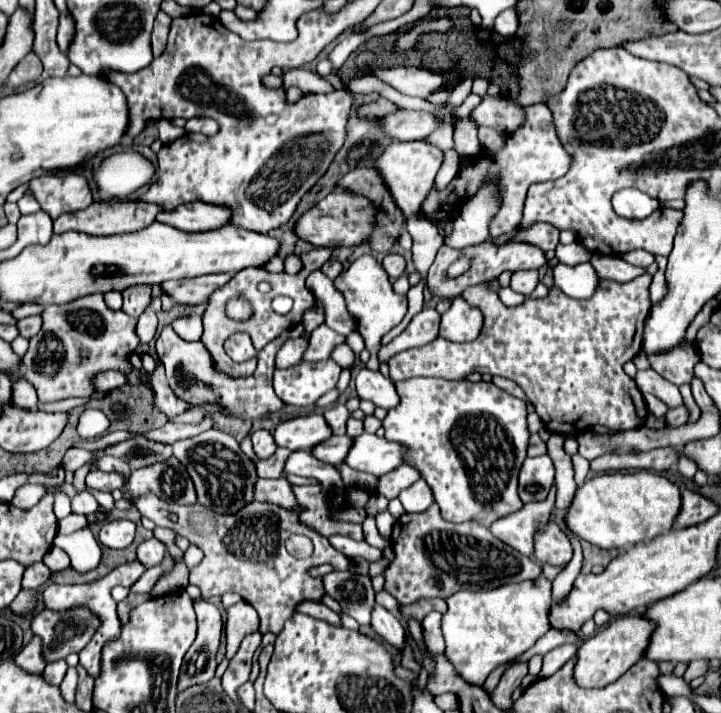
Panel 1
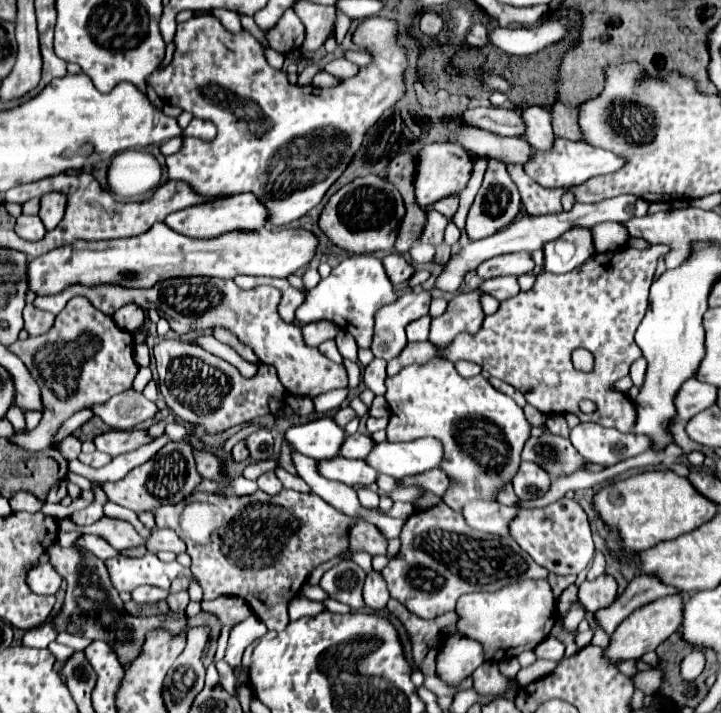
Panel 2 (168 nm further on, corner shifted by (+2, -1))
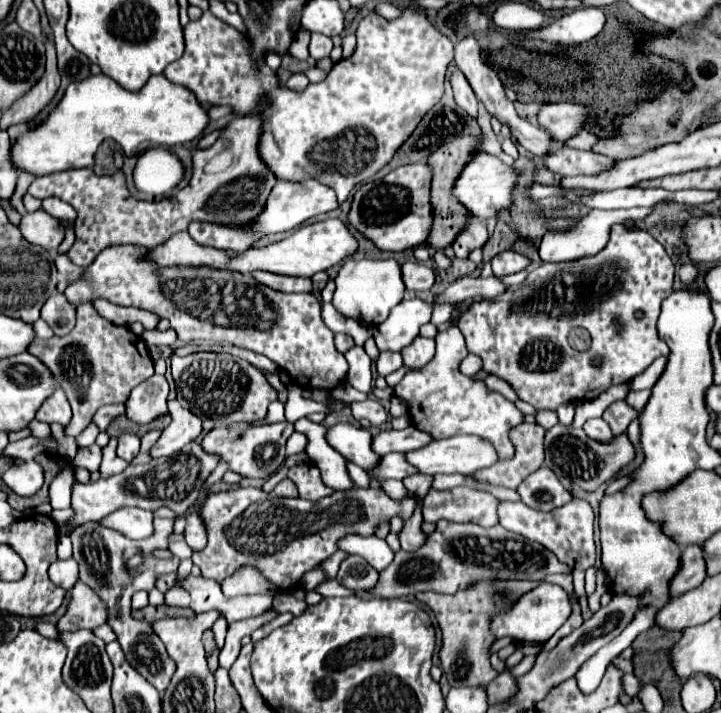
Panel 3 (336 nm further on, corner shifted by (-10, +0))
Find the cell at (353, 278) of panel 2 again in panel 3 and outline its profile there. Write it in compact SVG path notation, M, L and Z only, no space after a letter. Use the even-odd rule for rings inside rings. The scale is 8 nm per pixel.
M360 259L360 261L346 261L340 273L334 279L336 291L332 297L334 309L350 319L364 321L368 325L382 323L390 309L398 305L404 297L404 281L400 273L400 265L394 259Z

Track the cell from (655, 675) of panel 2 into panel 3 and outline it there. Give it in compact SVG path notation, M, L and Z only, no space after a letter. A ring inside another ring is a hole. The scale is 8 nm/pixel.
M626 673L626 675L624 675L624 679L628 679L628 681L624 681L624 691L626 691L626 695L636 697L636 695L642 691L644 683L642 683L634 673Z

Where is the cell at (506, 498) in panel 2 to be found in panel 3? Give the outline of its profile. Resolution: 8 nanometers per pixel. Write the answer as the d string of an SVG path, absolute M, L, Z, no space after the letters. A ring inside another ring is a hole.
M524 423L512 429L510 439L516 447L516 455L504 463L480 469L480 473L470 475L478 483L502 485L516 489L524 477L534 473L544 461L544 429L540 425Z

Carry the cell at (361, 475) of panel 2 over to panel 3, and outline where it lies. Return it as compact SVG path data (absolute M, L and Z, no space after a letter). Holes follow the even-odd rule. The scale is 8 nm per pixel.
M388 453L384 457L380 457L380 465L376 465L376 469L368 469L366 471L370 477L380 477L380 479L404 479L412 473L416 473L416 469L406 463L404 453Z

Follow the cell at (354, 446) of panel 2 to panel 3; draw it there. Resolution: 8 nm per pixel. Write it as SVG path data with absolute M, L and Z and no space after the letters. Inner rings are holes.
M412 425L402 429L402 431L382 431L372 439L372 451L378 453L380 457L386 453L406 453L408 451L420 449L426 443L430 443L432 437L428 433L422 433L414 429Z

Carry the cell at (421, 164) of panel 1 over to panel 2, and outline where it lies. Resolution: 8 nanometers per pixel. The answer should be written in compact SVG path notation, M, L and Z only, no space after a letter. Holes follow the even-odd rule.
M434 142L424 146L424 150L420 150L416 156L418 156L418 176L414 186L416 186L416 200L422 208L434 206L438 200L466 190L474 170L474 160L462 146L458 146L456 142Z

